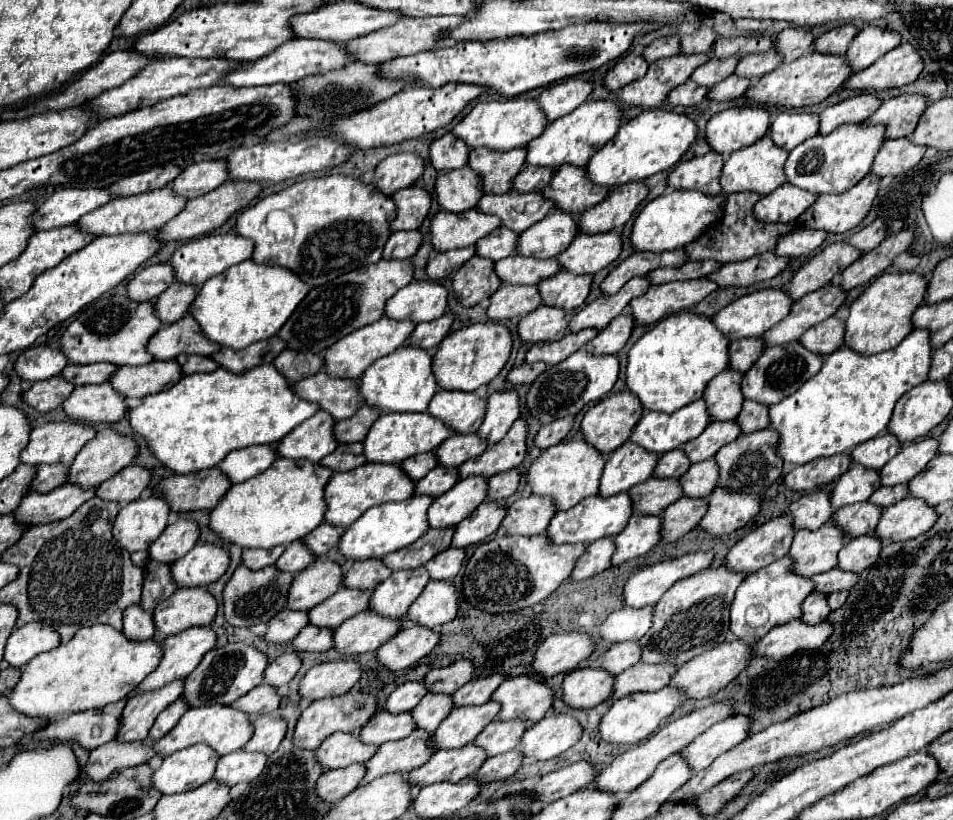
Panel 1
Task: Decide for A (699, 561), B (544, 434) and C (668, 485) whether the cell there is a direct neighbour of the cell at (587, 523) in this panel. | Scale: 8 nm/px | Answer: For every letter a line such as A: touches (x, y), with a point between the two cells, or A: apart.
A: apart
B: apart
C: touches (630, 501)

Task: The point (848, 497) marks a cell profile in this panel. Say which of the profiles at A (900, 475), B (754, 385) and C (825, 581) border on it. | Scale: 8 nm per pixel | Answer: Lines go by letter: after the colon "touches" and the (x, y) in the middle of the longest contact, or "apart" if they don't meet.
A: touches (879, 478)
B: apart
C: apart

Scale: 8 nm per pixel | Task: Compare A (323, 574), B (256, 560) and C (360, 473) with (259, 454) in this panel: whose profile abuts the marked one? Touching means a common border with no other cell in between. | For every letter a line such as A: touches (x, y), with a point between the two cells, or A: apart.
A: apart
B: apart
C: apart

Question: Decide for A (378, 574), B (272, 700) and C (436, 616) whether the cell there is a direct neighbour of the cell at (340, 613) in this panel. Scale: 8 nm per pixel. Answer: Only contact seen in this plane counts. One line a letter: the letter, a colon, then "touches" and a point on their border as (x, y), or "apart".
A: touches (355, 589)
B: apart
C: apart

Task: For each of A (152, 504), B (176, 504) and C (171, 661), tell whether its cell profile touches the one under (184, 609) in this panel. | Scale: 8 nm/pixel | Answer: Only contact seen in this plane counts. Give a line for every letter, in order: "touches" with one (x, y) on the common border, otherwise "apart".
A: apart
B: apart
C: touches (183, 630)

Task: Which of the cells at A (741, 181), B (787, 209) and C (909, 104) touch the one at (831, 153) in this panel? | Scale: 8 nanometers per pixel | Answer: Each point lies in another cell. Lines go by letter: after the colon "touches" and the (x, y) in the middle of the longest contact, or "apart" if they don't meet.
A: touches (783, 167)
B: touches (801, 188)
C: touches (876, 124)

